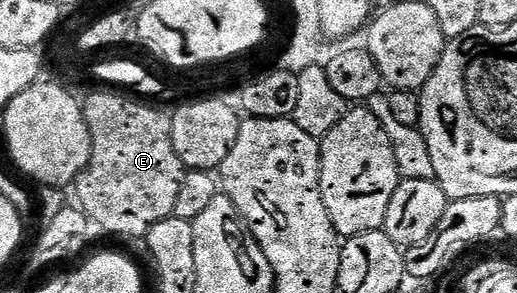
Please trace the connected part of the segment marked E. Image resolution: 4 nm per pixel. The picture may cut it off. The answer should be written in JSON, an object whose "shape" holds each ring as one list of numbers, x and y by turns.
{"shape":[[121,91,101,92,105,93,93,93,83,101,85,122,91,139,91,155,75,182,76,204,96,228,98,225,121,237,144,238,155,223,173,216,175,198,179,196,179,183,183,183,183,175,187,172,173,146,173,122,168,112,160,113,153,106,156,104,134,99]]}

